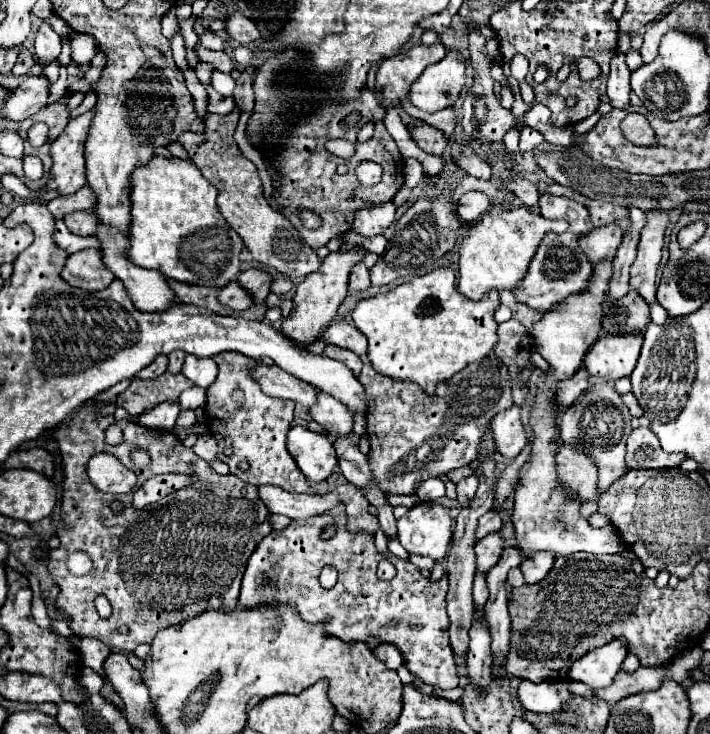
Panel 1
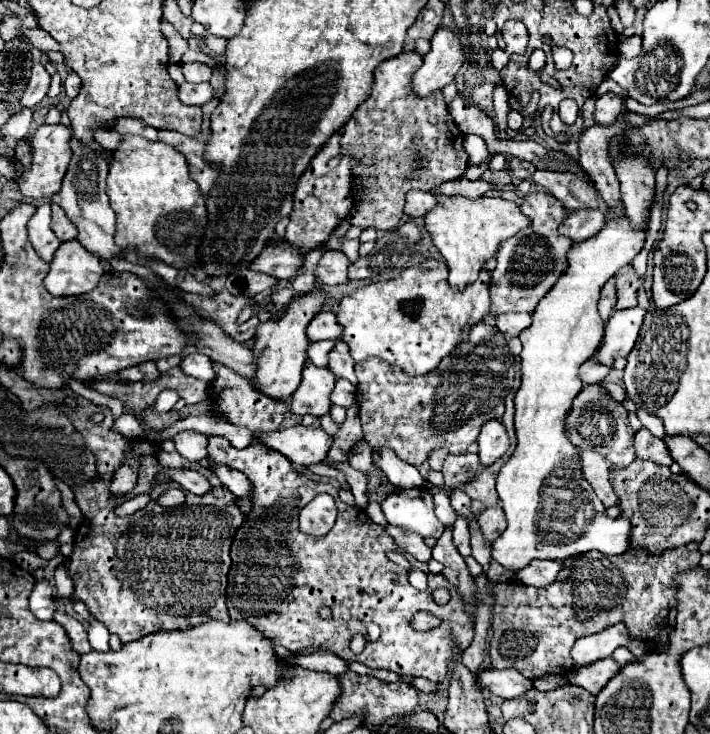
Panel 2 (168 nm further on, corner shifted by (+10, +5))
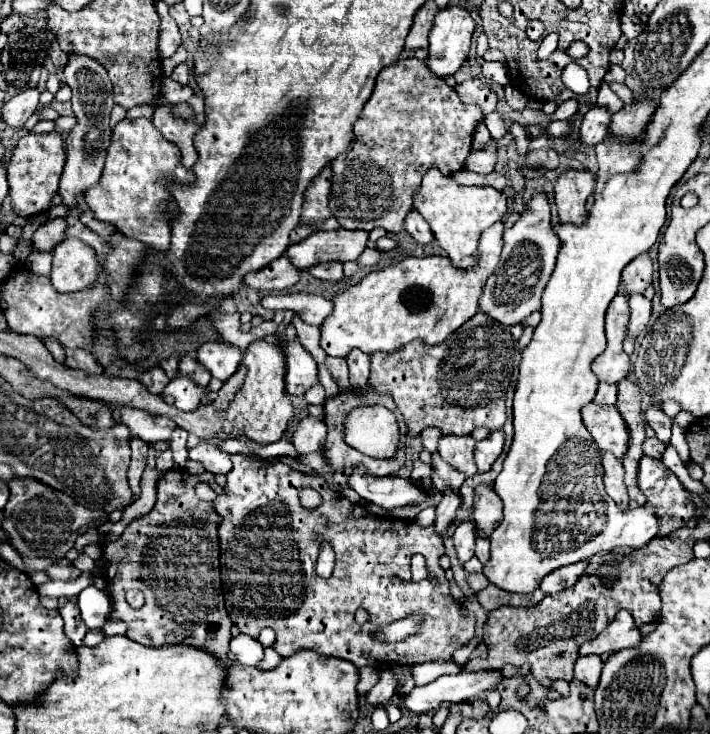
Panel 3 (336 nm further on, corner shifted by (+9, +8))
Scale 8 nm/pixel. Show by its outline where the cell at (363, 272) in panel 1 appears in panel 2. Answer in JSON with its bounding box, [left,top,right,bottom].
[314,250,350,284]

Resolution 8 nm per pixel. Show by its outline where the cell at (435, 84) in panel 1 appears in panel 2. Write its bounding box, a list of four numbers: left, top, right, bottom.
[412,28,464,96]

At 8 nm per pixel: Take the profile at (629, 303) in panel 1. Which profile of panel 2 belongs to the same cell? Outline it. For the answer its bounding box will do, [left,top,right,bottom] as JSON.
[616,268,642,310]

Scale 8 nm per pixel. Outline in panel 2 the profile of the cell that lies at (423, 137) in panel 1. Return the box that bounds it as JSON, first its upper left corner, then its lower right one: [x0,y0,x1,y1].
[340,52,468,230]

